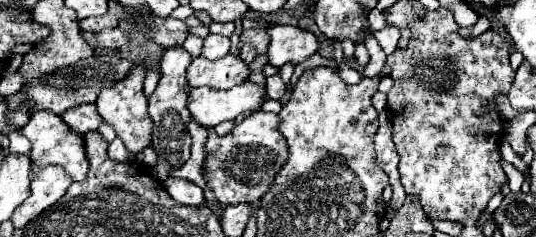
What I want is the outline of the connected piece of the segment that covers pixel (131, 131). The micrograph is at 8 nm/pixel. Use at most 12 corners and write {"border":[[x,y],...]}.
{"border":[[135,65],[97,111],[131,153],[151,145],[143,79]]}

